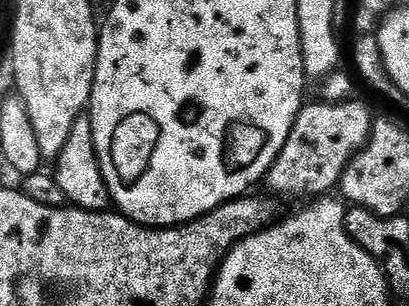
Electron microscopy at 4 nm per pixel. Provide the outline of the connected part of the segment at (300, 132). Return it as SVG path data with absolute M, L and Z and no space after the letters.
M359 99L341 103L309 102L302 107L279 158L269 168L267 185L271 191L281 196L321 198L340 185L342 174L373 132L375 113Z

